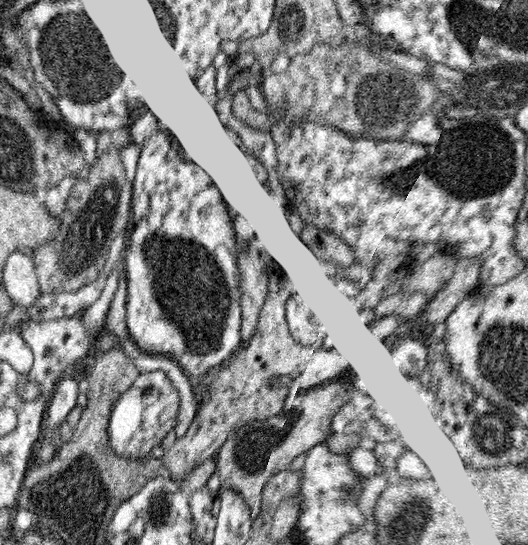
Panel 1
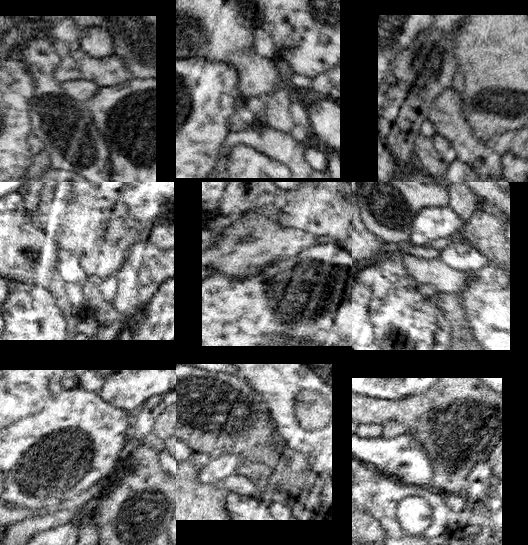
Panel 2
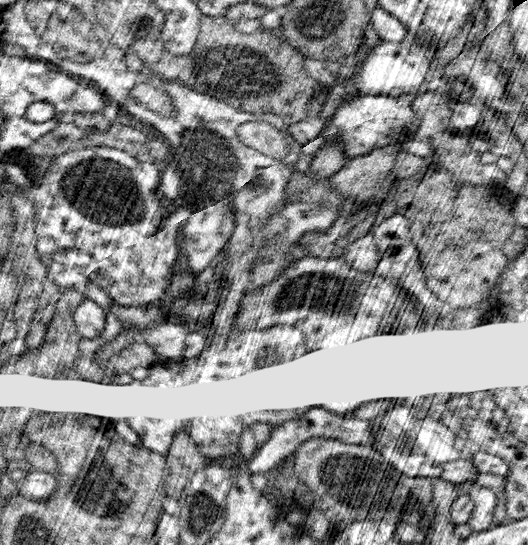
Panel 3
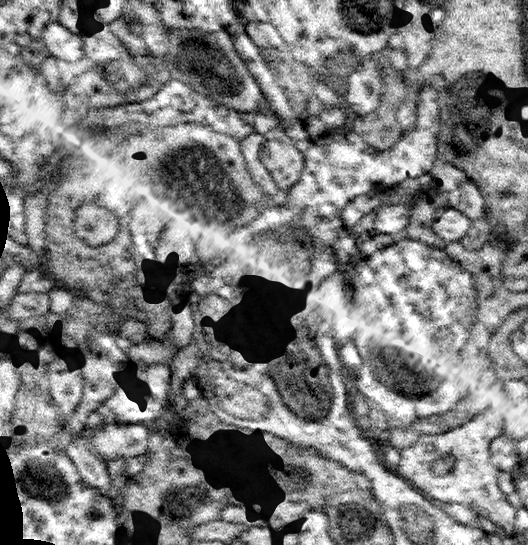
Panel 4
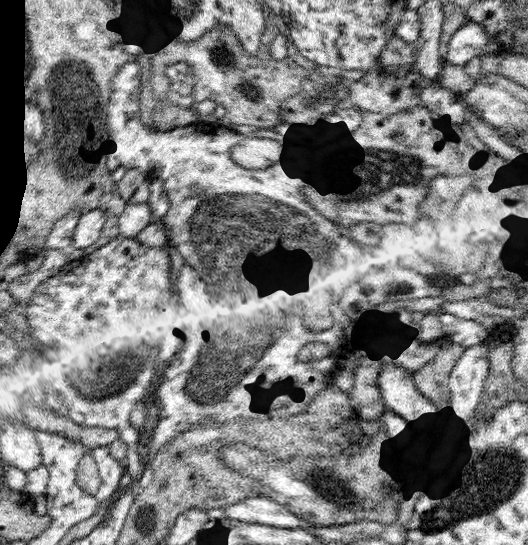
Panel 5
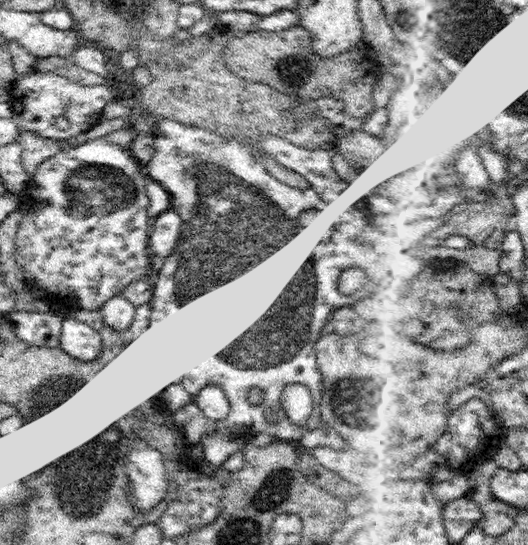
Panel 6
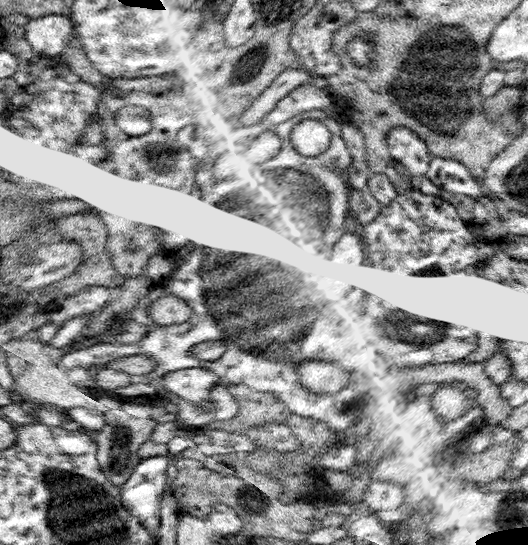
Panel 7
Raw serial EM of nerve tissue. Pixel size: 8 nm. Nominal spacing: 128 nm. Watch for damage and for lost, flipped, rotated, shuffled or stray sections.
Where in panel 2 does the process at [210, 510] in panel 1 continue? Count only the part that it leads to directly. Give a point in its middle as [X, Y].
[465, 256]

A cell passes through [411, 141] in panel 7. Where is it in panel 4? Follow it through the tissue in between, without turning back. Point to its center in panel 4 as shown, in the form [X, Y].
[450, 224]

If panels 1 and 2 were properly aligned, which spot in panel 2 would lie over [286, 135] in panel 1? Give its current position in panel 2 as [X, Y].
[130, 238]

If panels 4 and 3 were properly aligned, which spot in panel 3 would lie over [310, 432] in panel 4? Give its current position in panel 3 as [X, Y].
[197, 116]

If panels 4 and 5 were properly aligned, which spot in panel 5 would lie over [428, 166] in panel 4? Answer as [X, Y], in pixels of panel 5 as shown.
[109, 166]

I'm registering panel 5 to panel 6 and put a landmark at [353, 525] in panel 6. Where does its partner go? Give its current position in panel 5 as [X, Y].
[319, 71]

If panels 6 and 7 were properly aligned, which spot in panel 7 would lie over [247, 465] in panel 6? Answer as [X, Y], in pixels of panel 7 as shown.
[275, 79]

